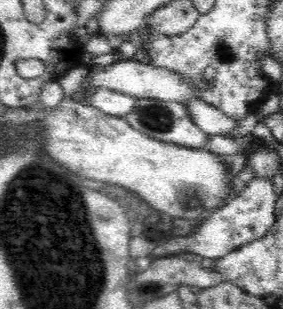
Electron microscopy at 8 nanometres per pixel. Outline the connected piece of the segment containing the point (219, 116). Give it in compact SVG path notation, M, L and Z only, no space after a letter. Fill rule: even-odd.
M192 99L190 104L184 106L186 106L186 109L188 110L188 113L190 113L190 117L193 118L196 126L208 135L227 136L227 138L232 138L229 134L238 127L238 122L236 120L233 120L232 117L226 116L226 114L222 113L222 110L215 108L212 104L205 102L205 100Z

